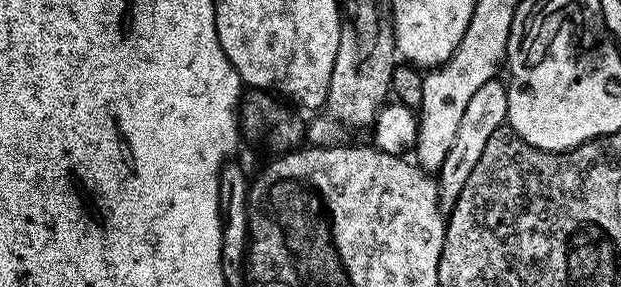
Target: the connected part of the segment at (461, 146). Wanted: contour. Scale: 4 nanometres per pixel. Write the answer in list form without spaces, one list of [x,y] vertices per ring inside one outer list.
[[[496,79],[485,83],[485,87],[480,87],[473,94],[473,99],[469,99],[469,107],[465,107],[465,115],[457,126],[453,147],[449,147],[449,155],[437,174],[439,199],[444,206],[450,207],[455,204],[465,183],[469,183],[469,175],[473,175],[473,167],[477,167],[477,159],[481,159],[481,151],[485,151],[485,143],[489,143],[489,135],[504,128],[506,119],[507,87],[502,80]]]

